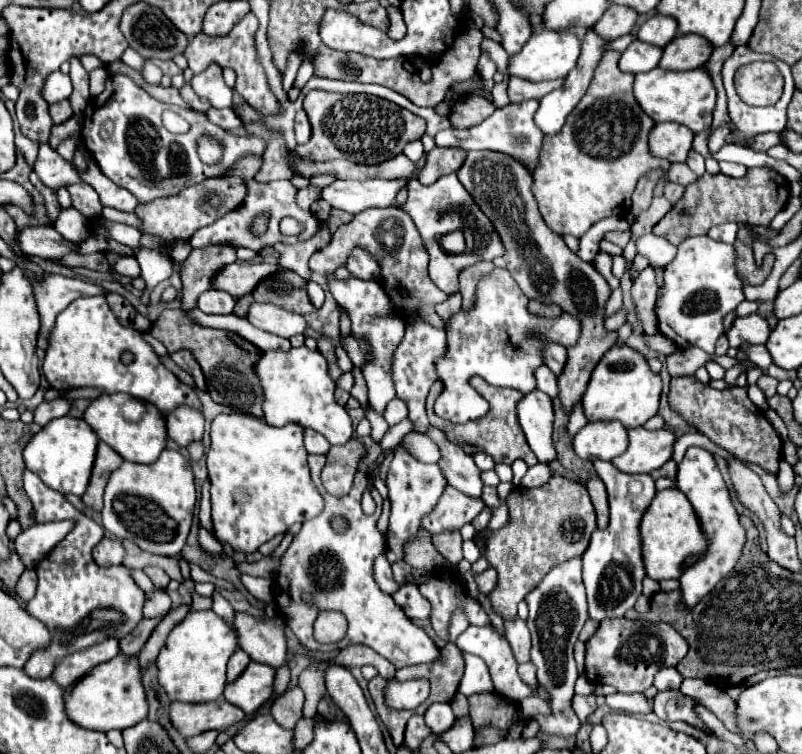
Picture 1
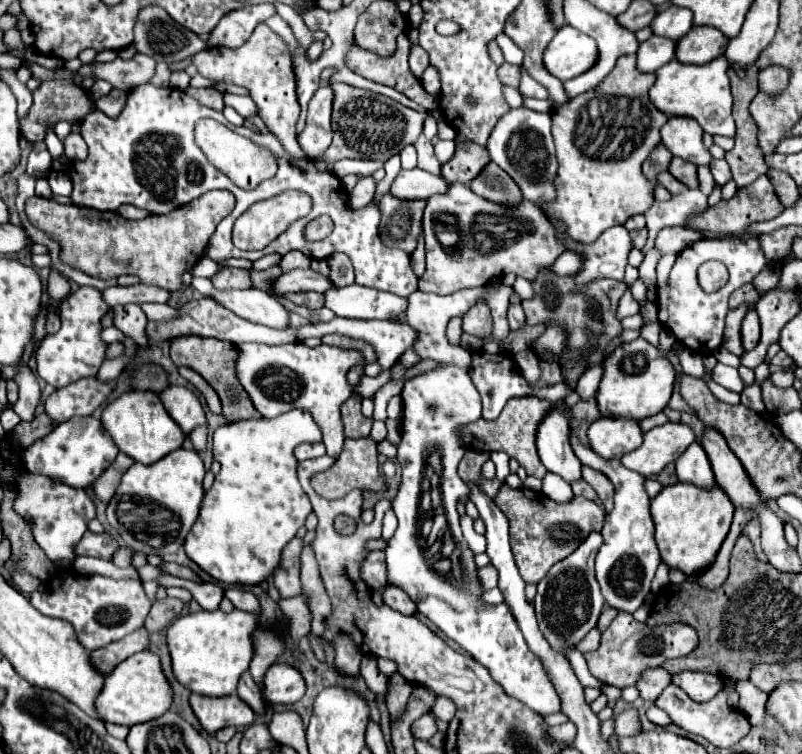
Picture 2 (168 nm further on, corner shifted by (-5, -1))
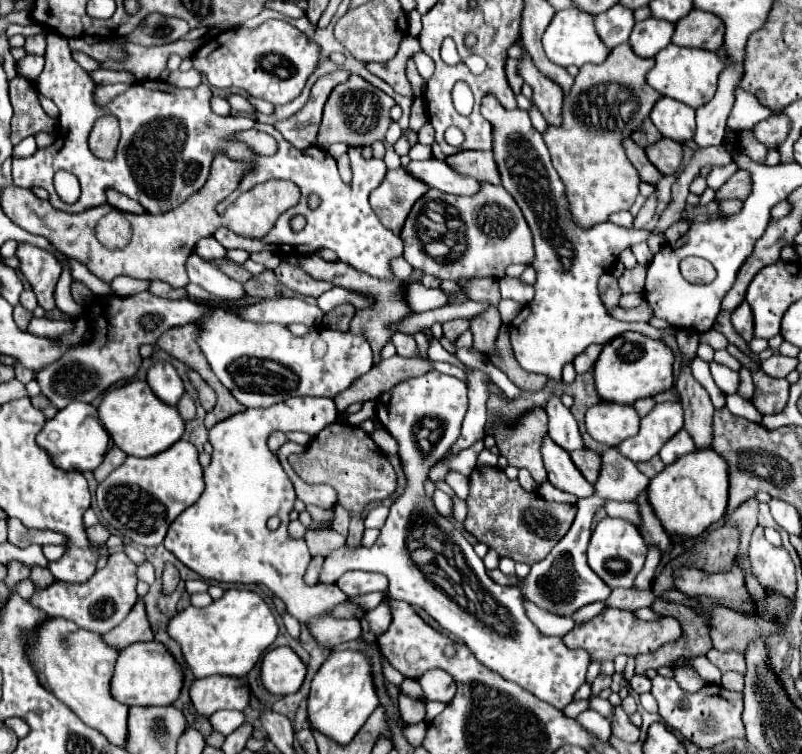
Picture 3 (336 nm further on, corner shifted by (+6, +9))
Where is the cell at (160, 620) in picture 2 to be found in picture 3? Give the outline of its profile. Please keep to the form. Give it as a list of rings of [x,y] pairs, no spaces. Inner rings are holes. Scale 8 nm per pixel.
[[[167,563],[165,569],[163,569],[163,591],[165,591],[165,593],[175,591],[177,583],[179,583],[179,571],[177,571],[175,565]]]

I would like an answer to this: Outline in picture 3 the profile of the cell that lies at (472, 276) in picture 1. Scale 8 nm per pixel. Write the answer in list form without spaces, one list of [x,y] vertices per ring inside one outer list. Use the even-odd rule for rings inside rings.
[[[497,307],[487,309],[487,313],[471,319],[471,331],[473,331],[473,347],[481,355],[493,355],[495,353],[495,339],[501,327],[501,315]]]

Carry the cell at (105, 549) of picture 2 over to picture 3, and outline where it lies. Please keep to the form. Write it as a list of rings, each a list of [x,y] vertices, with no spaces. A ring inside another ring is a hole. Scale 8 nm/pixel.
[[[7,519],[7,541],[13,543],[15,547],[27,547],[31,543],[39,545],[63,545],[65,537],[55,531],[37,531],[37,529],[27,529],[21,525],[21,521]]]

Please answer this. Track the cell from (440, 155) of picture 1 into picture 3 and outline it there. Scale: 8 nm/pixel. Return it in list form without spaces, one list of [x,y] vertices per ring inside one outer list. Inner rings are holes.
[[[461,151],[447,159],[447,165],[455,169],[457,173],[467,173],[469,177],[475,177],[477,181],[485,181],[491,185],[501,185],[499,169],[495,163],[493,153],[487,151]]]

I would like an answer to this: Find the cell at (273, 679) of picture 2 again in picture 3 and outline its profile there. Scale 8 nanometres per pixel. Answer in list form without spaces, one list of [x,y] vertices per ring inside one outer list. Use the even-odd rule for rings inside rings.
[[[277,647],[265,653],[261,661],[261,681],[269,693],[297,693],[307,673],[307,665],[291,647]]]

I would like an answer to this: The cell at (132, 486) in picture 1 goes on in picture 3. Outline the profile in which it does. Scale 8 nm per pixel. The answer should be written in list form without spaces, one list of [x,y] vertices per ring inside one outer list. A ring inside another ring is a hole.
[[[181,439],[155,457],[127,457],[119,469],[99,483],[97,505],[113,535],[119,535],[123,541],[151,547],[163,543],[171,521],[183,509],[191,507],[203,491],[205,479],[203,467],[199,465],[197,447]]]

